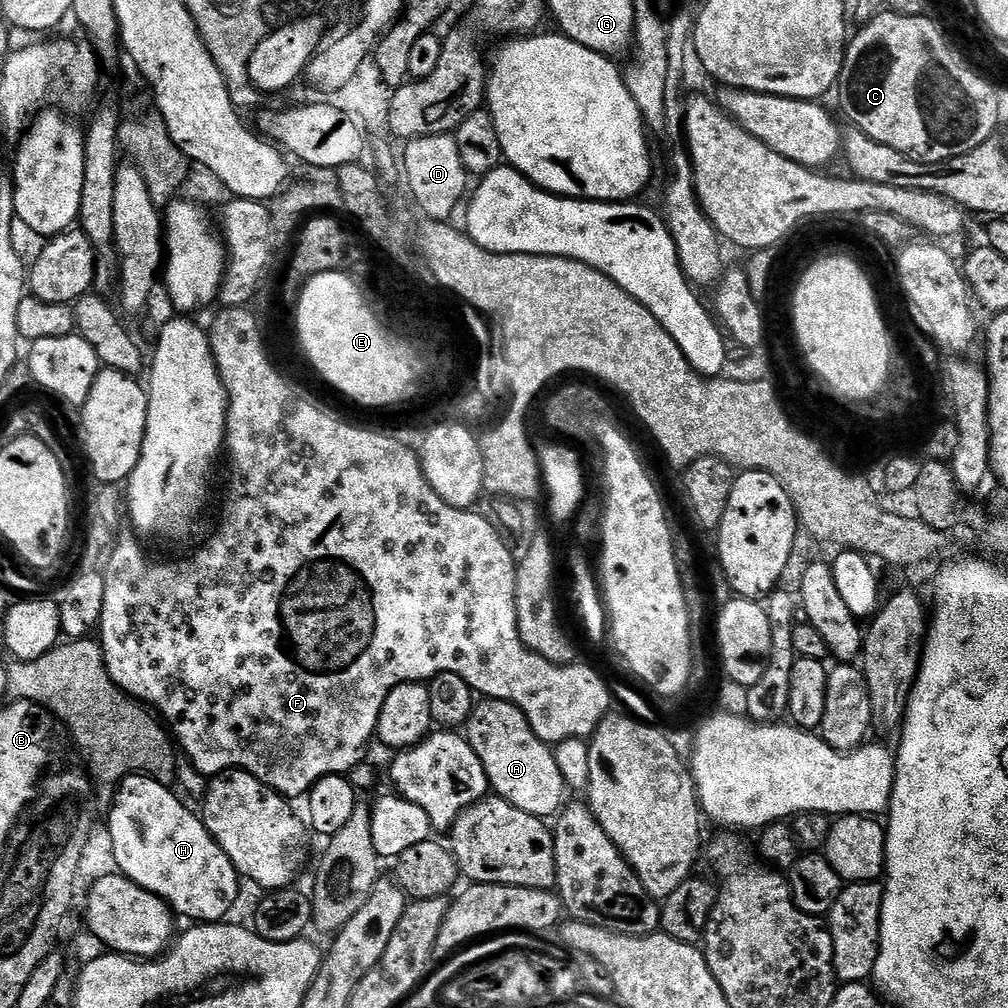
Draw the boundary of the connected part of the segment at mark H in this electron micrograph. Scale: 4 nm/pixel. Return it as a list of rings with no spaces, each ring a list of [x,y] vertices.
[[[127,776],[110,805],[108,836],[112,839],[112,856],[121,873],[138,886],[150,890],[168,903],[177,917],[189,916],[192,922],[220,922],[233,911],[240,897],[241,875],[218,842],[206,830],[203,819],[196,816],[172,793],[167,784],[159,784],[148,776]]]

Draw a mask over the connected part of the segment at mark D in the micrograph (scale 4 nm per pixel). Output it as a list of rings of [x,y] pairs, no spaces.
[[[443,132],[433,136],[423,136],[407,141],[403,145],[402,176],[408,179],[408,188],[416,199],[416,204],[430,220],[451,221],[452,211],[461,204],[469,191],[470,177],[462,166],[462,157],[458,154],[458,142],[455,135]]]

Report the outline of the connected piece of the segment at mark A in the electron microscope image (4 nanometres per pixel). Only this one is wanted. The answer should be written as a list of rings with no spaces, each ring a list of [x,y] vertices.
[[[481,699],[472,709],[466,739],[474,754],[478,754],[495,795],[518,806],[518,810],[541,818],[555,817],[561,811],[566,795],[562,770],[558,770],[558,762],[554,762],[552,748],[534,734],[526,714],[522,714],[518,706],[505,700]]]

